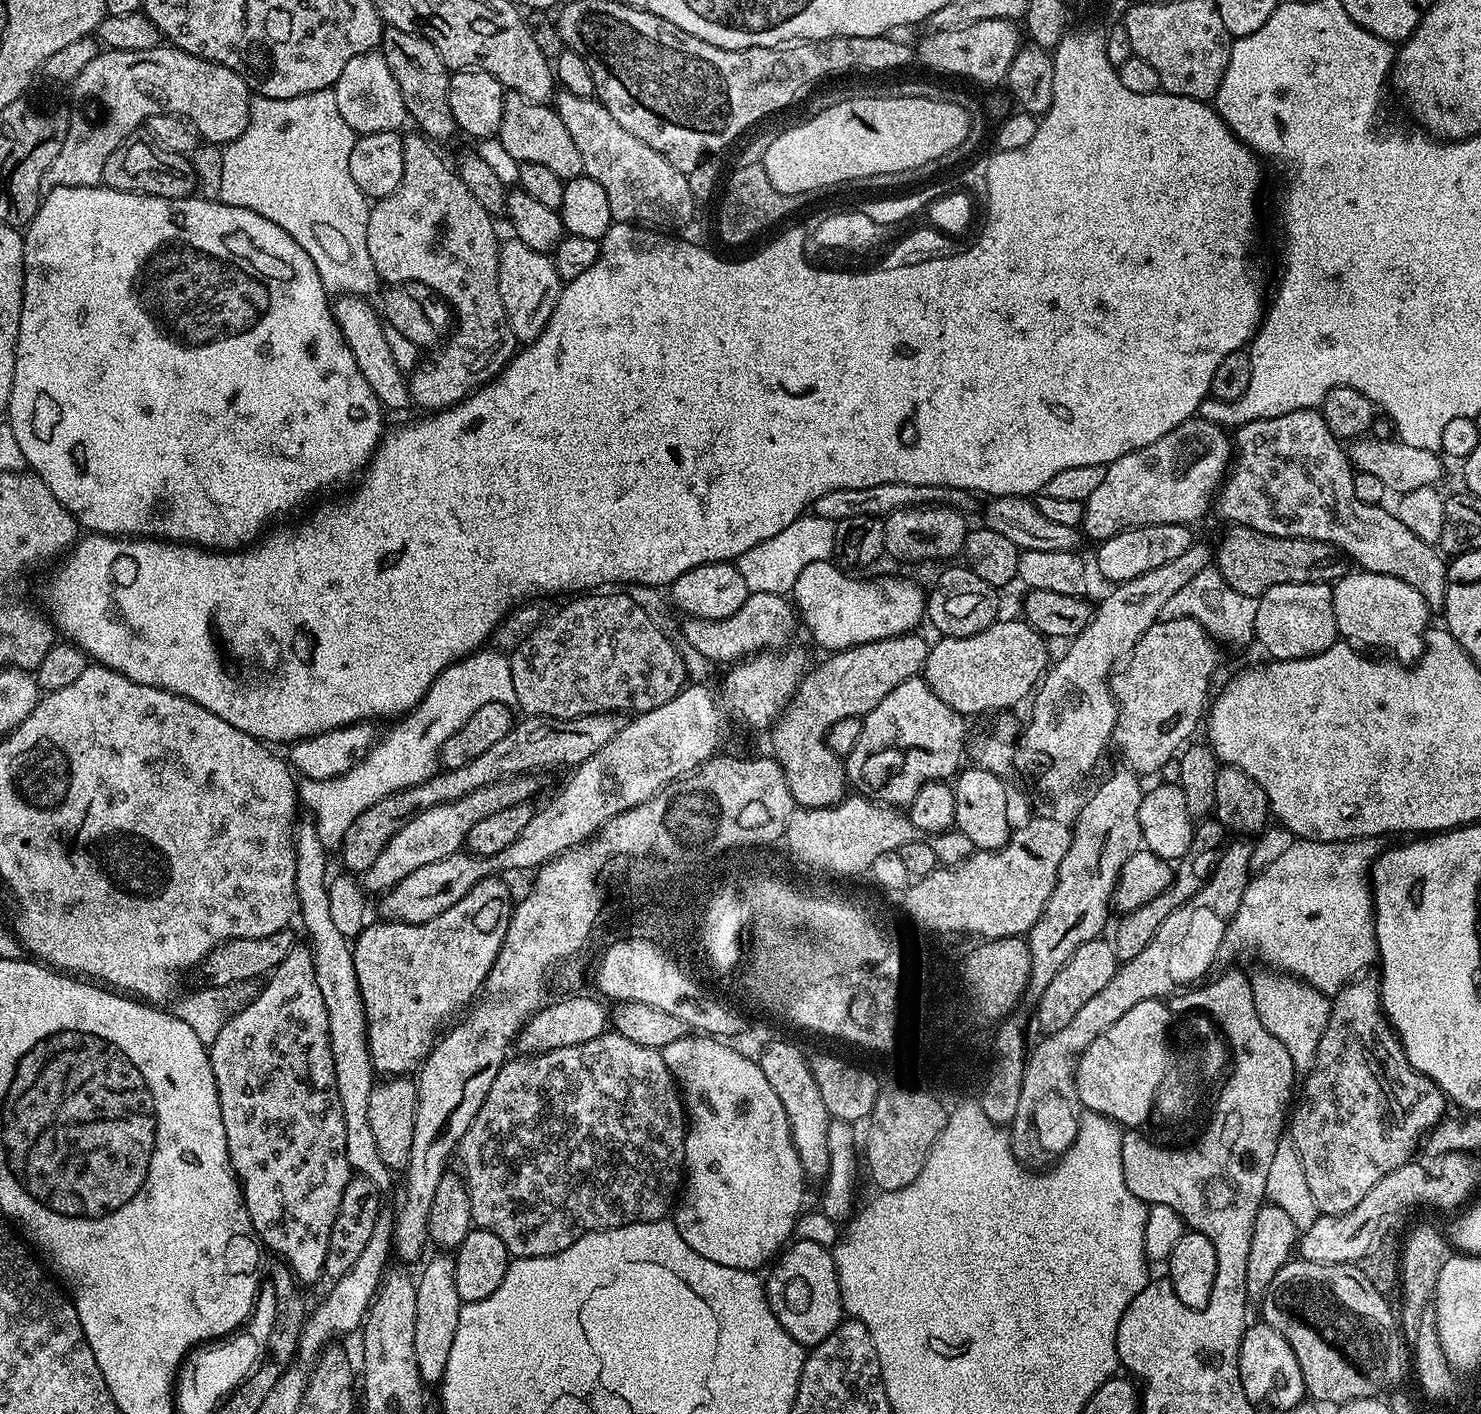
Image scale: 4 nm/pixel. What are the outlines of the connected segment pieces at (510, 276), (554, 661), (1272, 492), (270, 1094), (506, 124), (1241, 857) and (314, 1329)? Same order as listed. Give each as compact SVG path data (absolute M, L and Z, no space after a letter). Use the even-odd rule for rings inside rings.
M515 238L506 239L500 246L498 258L498 294L502 294L502 306L508 315L508 321L517 341L537 340L542 330L550 322L558 306L562 291L562 281L551 255L530 250L526 242Z
M604 590L599 594L584 594L574 600L565 608L560 608L548 621L537 623L536 627L511 649L508 665L510 674L514 678L514 692L516 694L516 704L521 708L524 716L549 716L550 718L582 718L583 716L599 716L601 712L611 712L613 714L623 713L623 708L629 708L629 713L639 714L649 712L674 698L680 693L680 689L685 687L689 674L683 664L683 658L678 651L677 645L666 638L657 627L650 622L649 616L628 597L624 590Z
M1303 408L1278 418L1249 420L1235 429L1234 463L1215 497L1214 508L1226 519L1232 520L1228 522L1258 530L1262 534L1330 542L1330 546L1337 548L1345 557L1352 556L1357 569L1398 578L1406 582L1406 586L1414 586L1414 590L1426 598L1429 609L1443 609L1448 589L1448 564L1445 557L1433 545L1417 538L1407 526L1402 526L1395 511L1388 509L1387 512L1387 507L1358 502L1354 494L1353 471L1341 441L1326 426L1323 411Z
M297 943L295 948L282 958L279 966L263 981L262 987L240 1012L222 1026L210 1047L208 1057L214 1070L214 1082L218 1086L218 1106L222 1110L222 1126L226 1126L226 1146L230 1154L232 1169L240 1181L240 1193L244 1195L244 1205L256 1236L265 1249L277 1252L279 1259L287 1264L293 1276L301 1285L312 1284L324 1276L326 1250L330 1242L330 1230L334 1218L338 1218L338 1206L342 1202L342 1190L346 1190L350 1179L350 1169L346 1158L346 1122L342 1118L342 1102L338 1098L338 1082L334 1078L334 1058L330 1050L330 1022L326 1014L326 1002L322 990L318 990L318 978L314 974L312 950L307 943Z
M505 91L499 140L501 150L515 162L538 162L538 166L554 170L554 174L565 182L584 175L582 154L578 154L578 146L574 146L574 138L570 138L566 126L562 126L562 118L558 118L555 107L548 104L539 104L517 92Z
M1248 838L1233 840L1236 841L1225 847L1218 862L1212 867L1211 874L1198 890L1198 894L1194 894L1194 898L1190 898L1185 904L1178 906L1178 910L1174 910L1168 915L1166 922L1162 922L1162 926L1158 926L1154 938L1150 938L1146 950L1142 950L1142 954L1138 954L1134 958L1123 961L1117 967L1114 978L1102 990L1098 990L1098 994L1094 994L1094 998L1090 998L1090 1002L1086 1002L1086 1006L1082 1006L1082 1010L1078 1010L1078 1014L1074 1014L1074 1018L1070 1018L1070 1022L1066 1022L1066 1026L1062 1026L1062 1030L1047 1033L1043 1037L1045 1040L1037 1048L1031 1049L1024 1066L1018 1106L1010 1125L1012 1152L1021 1164L1025 1166L1051 1165L1071 1148L1074 1138L1078 1138L1082 1105L1076 1085L1076 1063L1079 1062L1082 1053L1088 1049L1090 1042L1094 1042L1094 1038L1098 1038L1098 1034L1102 1034L1102 1030L1114 1026L1114 1022L1118 1022L1118 1018L1122 1018L1122 1014L1126 1014L1126 1010L1130 1010L1130 1006L1147 1000L1171 997L1174 992L1172 987L1175 984L1184 984L1180 986L1195 985L1197 982L1203 981L1205 979L1203 976L1211 970L1212 963L1215 962L1216 955L1220 952L1220 947L1226 944L1228 925L1236 916L1238 906L1242 902L1242 894L1246 894L1246 886L1250 883L1250 877L1254 872L1252 867L1253 841Z
M376 1216L374 1234L370 1234L370 1242L366 1242L362 1254L358 1254L358 1262L354 1262L354 1266L350 1266L346 1274L335 1277L331 1281L332 1289L325 1294L324 1301L313 1312L311 1309L307 1313L300 1334L298 1352L301 1357L319 1357L320 1353L333 1343L332 1336L338 1335L339 1332L352 1332L355 1328L357 1331L363 1325L372 1297L376 1295L384 1279L386 1271L384 1263L388 1260L388 1252L390 1256L393 1248L392 1241L388 1239L388 1220L384 1220L384 1216Z

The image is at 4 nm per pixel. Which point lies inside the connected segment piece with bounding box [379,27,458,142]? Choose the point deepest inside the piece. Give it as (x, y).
(424, 79)

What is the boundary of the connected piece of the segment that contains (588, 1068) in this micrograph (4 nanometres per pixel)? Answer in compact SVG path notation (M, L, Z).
M605 1030L598 1038L590 1038L590 1042L582 1042L578 1046L562 1046L549 1052L520 1054L517 1057L517 1060L505 1059L498 1070L498 1078L494 1078L478 1114L470 1122L470 1130L462 1134L460 1144L454 1151L455 1159L460 1159L459 1175L468 1187L473 1225L498 1234L509 1257L523 1258L565 1252L579 1236L601 1228L665 1219L673 1211L674 1201L682 1188L686 1109L676 1079L664 1061L663 1051L638 1046L638 1042L630 1042L630 1038L622 1038L614 1030Z

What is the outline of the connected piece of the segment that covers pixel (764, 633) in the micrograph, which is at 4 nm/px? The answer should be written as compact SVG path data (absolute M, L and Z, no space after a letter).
M753 592L748 595L746 602L742 602L742 606L725 620L688 616L682 624L682 640L710 661L739 662L756 655L757 652L783 649L791 641L788 639L795 634L796 626L798 628L798 613L787 595Z

